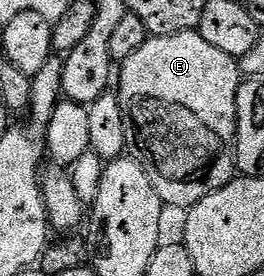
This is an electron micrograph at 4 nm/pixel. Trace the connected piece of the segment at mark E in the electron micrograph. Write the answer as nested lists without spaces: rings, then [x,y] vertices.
[[[197,30],[168,34],[167,36],[150,36],[144,42],[144,46],[140,46],[140,50],[136,50],[136,54],[131,54],[128,59],[121,61],[116,72],[116,95],[120,102],[122,116],[126,119],[126,152],[129,159],[135,160],[144,170],[144,174],[148,174],[148,178],[163,205],[170,207],[171,204],[174,208],[189,210],[196,202],[208,198],[208,194],[228,186],[236,179],[236,161],[234,158],[234,139],[236,138],[236,122],[238,121],[236,118],[236,94],[243,79],[239,61],[233,56],[224,54],[224,50],[216,50],[216,46],[204,42],[204,38]]]

